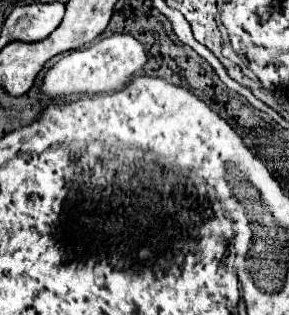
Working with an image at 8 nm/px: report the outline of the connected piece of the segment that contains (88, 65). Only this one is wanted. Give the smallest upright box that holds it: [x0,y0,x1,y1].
[41,34,147,96]

